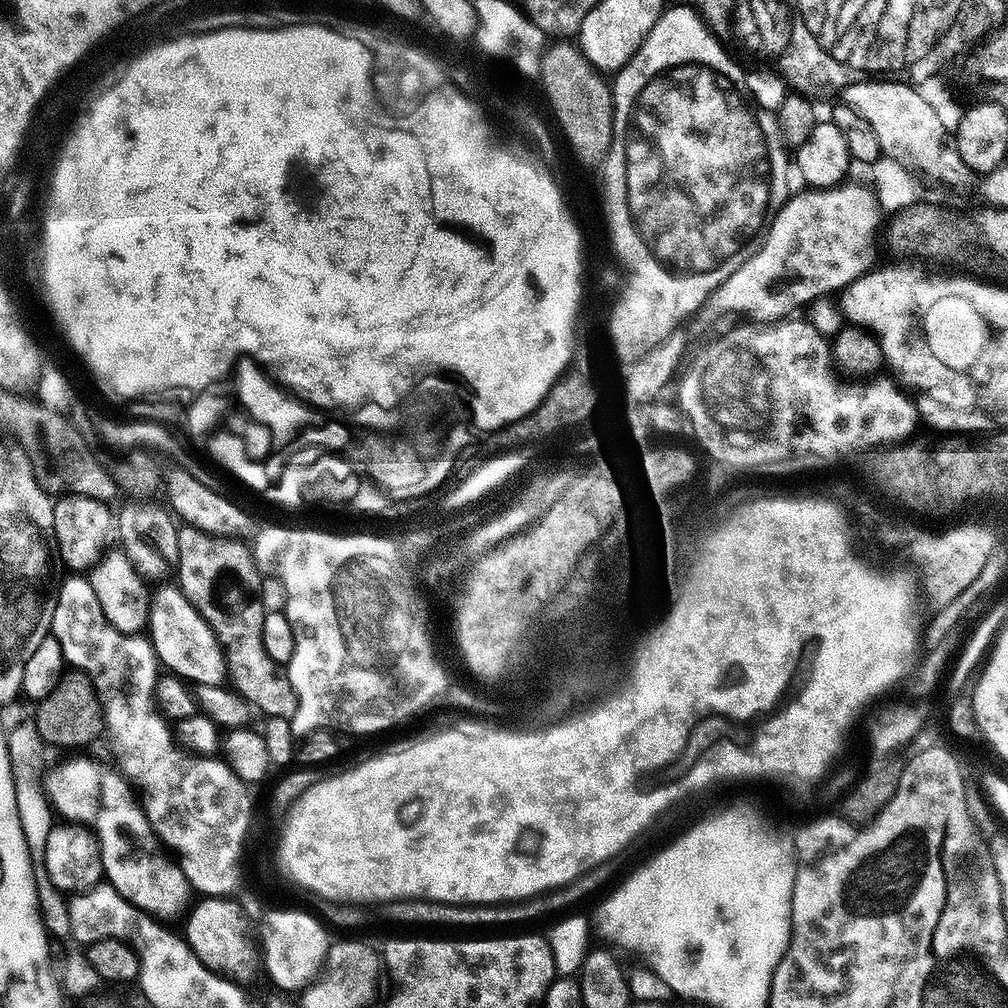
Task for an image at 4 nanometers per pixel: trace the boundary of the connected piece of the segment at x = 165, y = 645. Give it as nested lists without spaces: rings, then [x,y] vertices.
[[[164,582],[160,588],[151,593],[148,606],[148,627],[152,641],[152,649],[156,652],[156,659],[161,665],[164,664],[169,673],[175,674],[193,685],[201,684],[224,684],[226,680],[226,665],[224,662],[224,652],[216,640],[216,635],[210,630],[208,623],[194,610],[194,606],[184,597],[184,591],[175,583]]]

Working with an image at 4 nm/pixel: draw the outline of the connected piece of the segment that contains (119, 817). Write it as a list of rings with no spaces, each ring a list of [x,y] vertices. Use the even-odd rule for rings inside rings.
[[[109,770],[104,776],[102,811],[96,815],[94,835],[96,845],[100,848],[100,866],[103,879],[105,881],[109,880],[107,883],[110,887],[118,890],[118,894],[122,894],[122,898],[130,901],[135,908],[141,908],[149,916],[168,922],[171,916],[178,915],[180,911],[183,913],[189,907],[188,892],[190,893],[190,885],[184,876],[184,872],[181,870],[179,863],[169,855],[164,845],[161,844],[160,837],[152,829],[147,814],[138,803],[137,793],[128,783],[127,778],[119,771]]]

